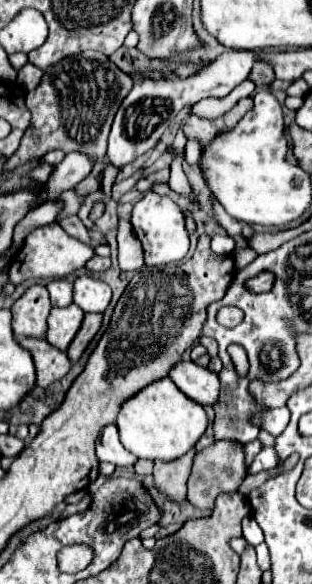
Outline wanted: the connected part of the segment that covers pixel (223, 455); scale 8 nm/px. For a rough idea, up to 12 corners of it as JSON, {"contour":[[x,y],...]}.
{"contour":[[215,442],[195,454],[187,498],[211,512],[217,494],[247,476],[243,446]]}

